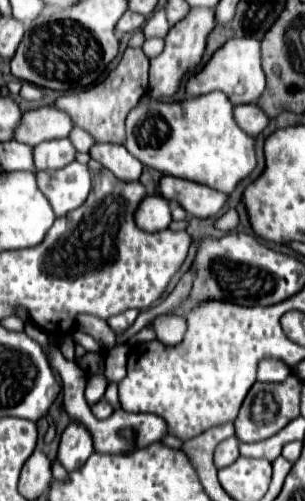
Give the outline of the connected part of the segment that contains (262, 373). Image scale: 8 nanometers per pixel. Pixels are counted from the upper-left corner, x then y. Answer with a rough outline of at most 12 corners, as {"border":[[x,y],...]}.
{"border":[[263,359],[257,381],[279,383],[289,375],[281,359]]}

